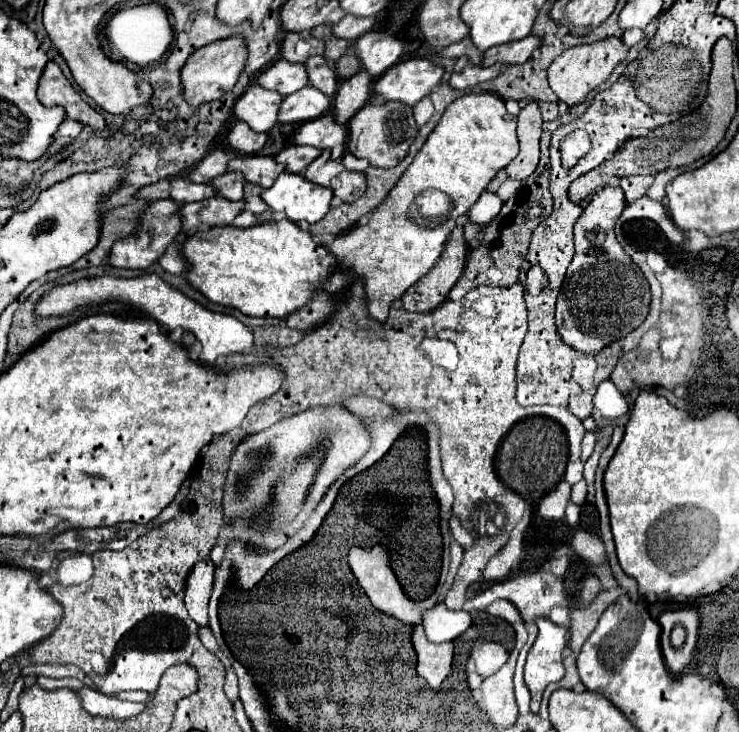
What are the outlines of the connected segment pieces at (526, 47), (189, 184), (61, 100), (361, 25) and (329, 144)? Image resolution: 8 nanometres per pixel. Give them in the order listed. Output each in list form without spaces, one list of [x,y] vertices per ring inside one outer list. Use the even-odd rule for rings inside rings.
[[[527,36],[523,40],[515,40],[515,44],[499,44],[499,48],[489,48],[485,52],[483,64],[491,66],[491,64],[523,64],[531,58],[531,54],[541,46],[541,40],[537,36]]]
[[[185,176],[179,178],[171,178],[169,180],[171,188],[169,188],[169,198],[173,198],[179,204],[189,204],[189,202],[199,202],[205,198],[215,196],[215,188],[211,184],[197,184]]]
[[[49,62],[37,90],[39,102],[45,106],[63,106],[67,116],[93,128],[105,128],[105,118],[91,108],[65,78],[61,68],[55,62]]]
[[[347,14],[341,22],[337,22],[333,26],[333,32],[345,40],[357,40],[365,32],[369,32],[373,28],[373,24],[375,24],[375,16],[373,18],[361,18],[361,16]]]
[[[333,114],[305,122],[295,132],[295,144],[309,144],[319,150],[331,150],[333,160],[341,160],[347,150],[347,126],[335,122]]]

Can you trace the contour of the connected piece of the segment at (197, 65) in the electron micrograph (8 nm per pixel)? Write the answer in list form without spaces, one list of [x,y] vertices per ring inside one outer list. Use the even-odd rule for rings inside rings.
[[[229,36],[199,48],[181,70],[181,82],[187,102],[199,106],[209,100],[219,100],[225,92],[229,92],[237,84],[239,74],[245,68],[245,62],[247,62],[247,44],[243,36]]]

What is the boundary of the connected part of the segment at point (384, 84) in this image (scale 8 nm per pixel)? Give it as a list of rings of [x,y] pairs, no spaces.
[[[411,58],[389,68],[377,82],[375,92],[385,100],[399,100],[415,106],[443,78],[445,70],[427,58]]]

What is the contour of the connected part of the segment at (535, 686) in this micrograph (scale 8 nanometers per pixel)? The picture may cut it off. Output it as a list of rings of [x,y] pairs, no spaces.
[[[539,618],[539,636],[529,650],[525,664],[525,684],[531,692],[531,712],[539,712],[541,696],[547,684],[559,682],[565,676],[563,648],[567,646],[567,628],[553,624],[549,618]]]

